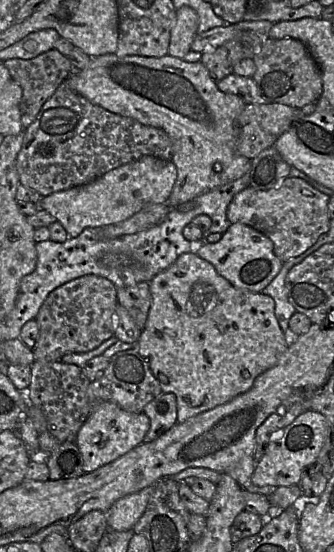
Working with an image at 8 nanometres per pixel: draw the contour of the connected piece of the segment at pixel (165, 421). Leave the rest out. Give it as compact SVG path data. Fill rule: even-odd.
M161 393L142 411L150 421L144 443L154 441L177 423L177 400L173 393Z

